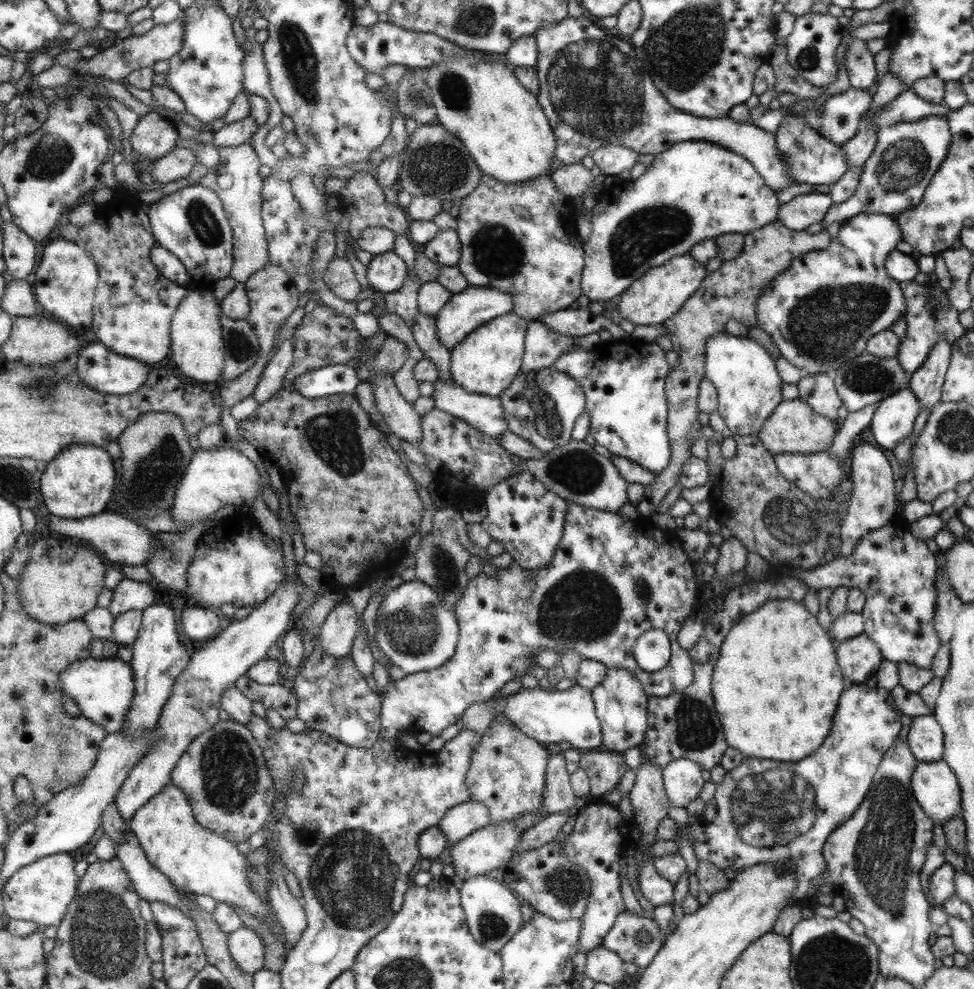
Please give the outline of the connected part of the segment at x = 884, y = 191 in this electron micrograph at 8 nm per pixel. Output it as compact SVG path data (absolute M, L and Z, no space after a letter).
M946 115L927 116L917 122L894 122L876 130L876 143L871 154L863 163L859 186L853 196L841 203L830 206L821 220L823 230L833 224L841 224L861 214L883 214L897 216L913 209L923 201L929 180L940 169L943 159L951 146L951 131Z

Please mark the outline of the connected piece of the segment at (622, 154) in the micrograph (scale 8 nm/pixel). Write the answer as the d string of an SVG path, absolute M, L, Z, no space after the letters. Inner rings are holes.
M609 144L595 149L590 157L603 175L626 178L629 170L637 162L639 154L625 146Z

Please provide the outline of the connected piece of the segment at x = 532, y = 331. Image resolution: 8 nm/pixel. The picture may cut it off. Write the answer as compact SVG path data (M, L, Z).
M529 321L524 336L523 364L521 373L535 372L550 367L568 350L579 346L581 350L592 350L599 344L597 335L570 337L553 332L545 323Z

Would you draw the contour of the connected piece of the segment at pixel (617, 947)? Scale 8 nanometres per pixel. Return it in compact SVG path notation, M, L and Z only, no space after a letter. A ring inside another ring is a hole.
M626 910L616 918L604 938L603 946L617 954L625 964L631 963L643 970L661 948L665 938L649 915L641 917ZM639 932L647 932L649 942L638 942Z

